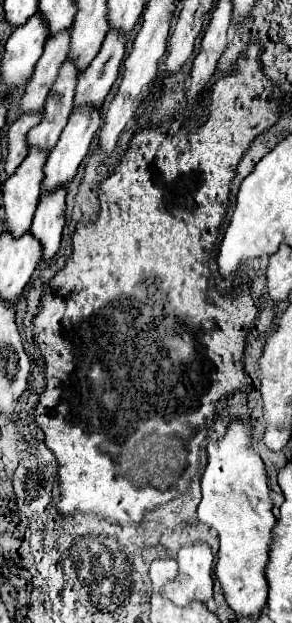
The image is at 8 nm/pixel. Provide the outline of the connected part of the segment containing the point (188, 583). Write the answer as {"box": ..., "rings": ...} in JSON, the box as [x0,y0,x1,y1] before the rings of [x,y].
{"box":[165,542,213,604],"rings":[[[195,542],[179,550],[179,582],[169,584],[165,594],[175,604],[189,604],[193,600],[207,602],[213,596],[213,552],[207,542]]]}

